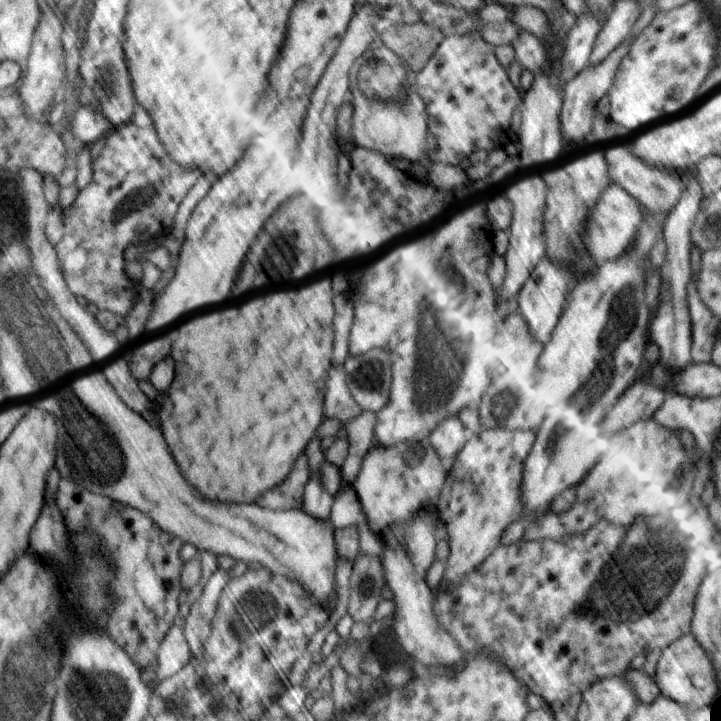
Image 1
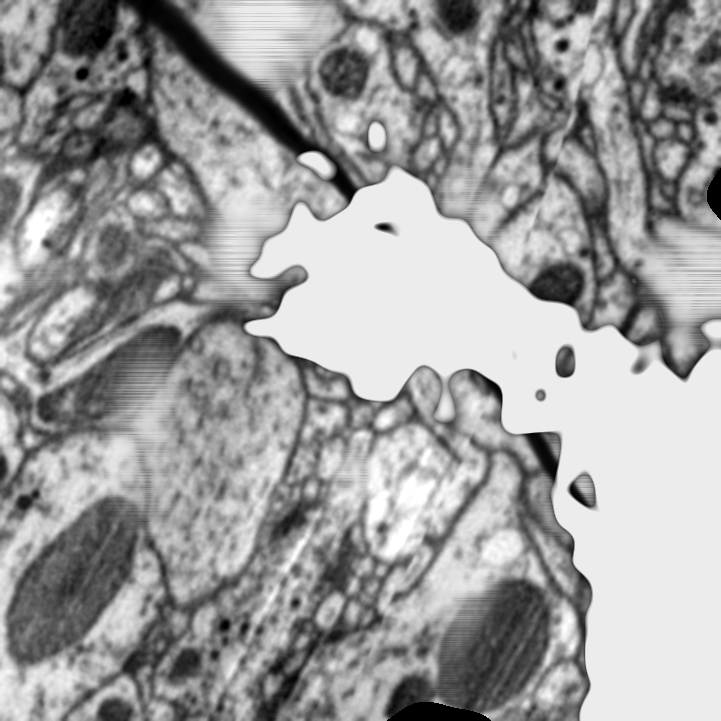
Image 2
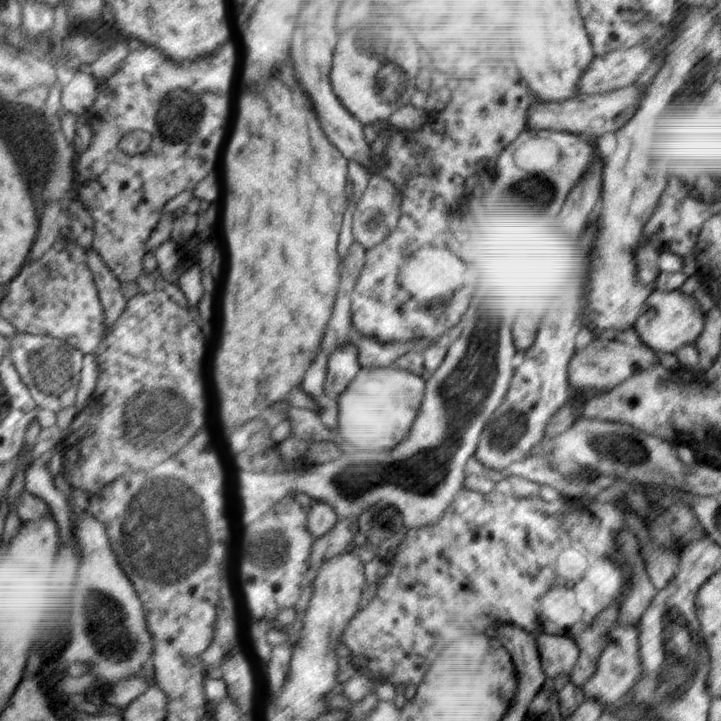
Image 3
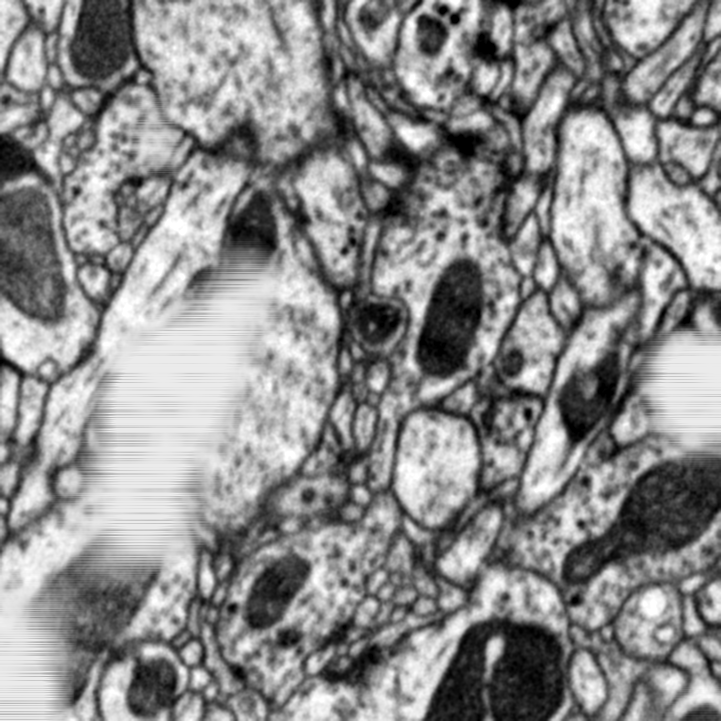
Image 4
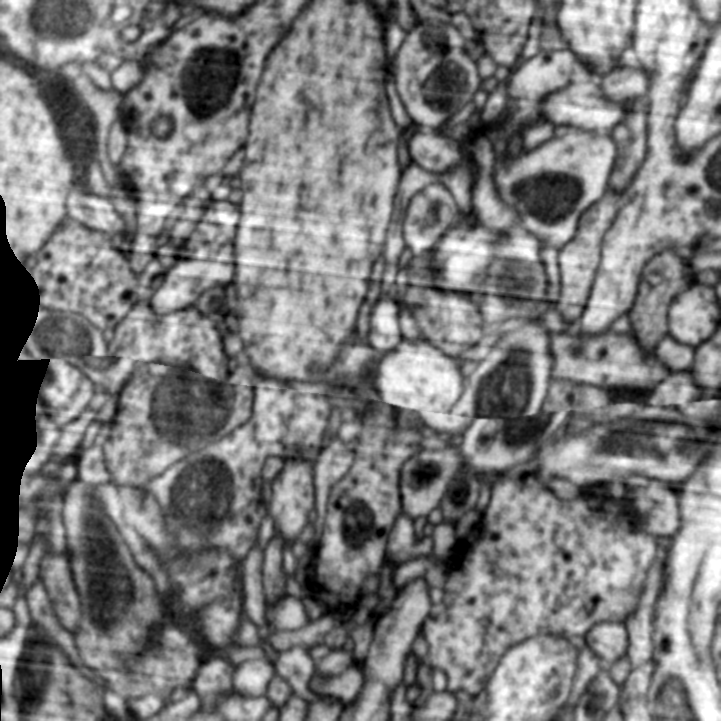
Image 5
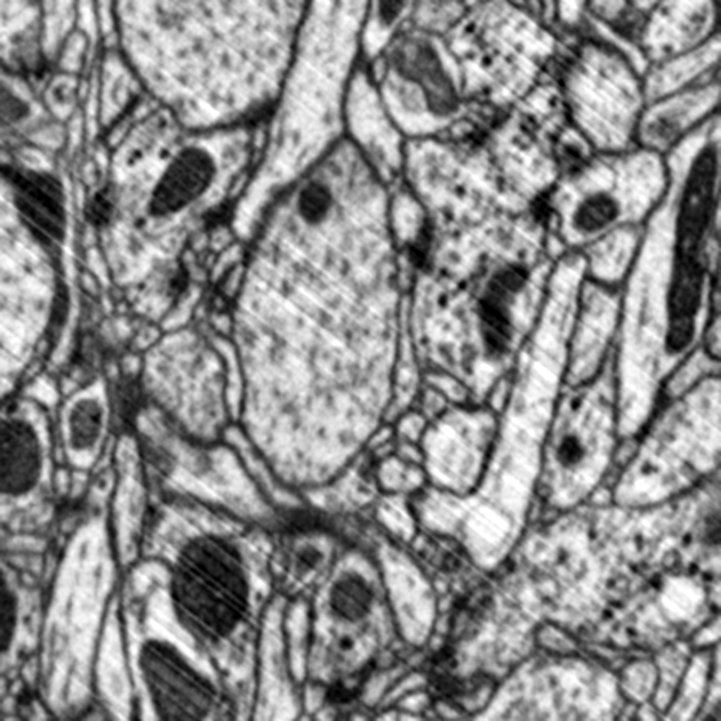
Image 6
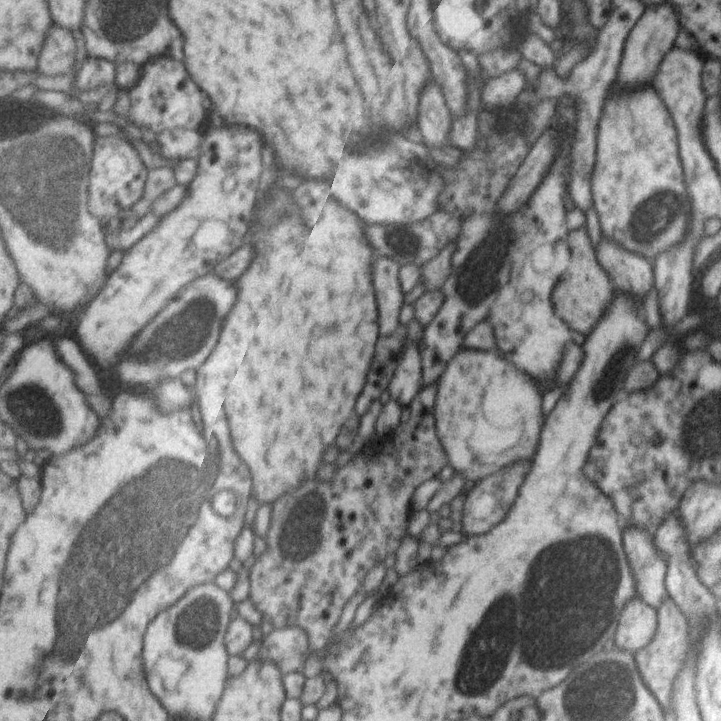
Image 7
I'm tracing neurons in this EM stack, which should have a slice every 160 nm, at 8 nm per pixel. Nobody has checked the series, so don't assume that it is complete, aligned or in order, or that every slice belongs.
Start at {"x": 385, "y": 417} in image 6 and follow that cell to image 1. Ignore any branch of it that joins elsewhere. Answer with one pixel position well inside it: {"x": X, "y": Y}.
{"x": 339, "y": 406}

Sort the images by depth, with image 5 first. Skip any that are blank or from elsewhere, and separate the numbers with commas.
5, 3, 6, 1, 4, 7, 2

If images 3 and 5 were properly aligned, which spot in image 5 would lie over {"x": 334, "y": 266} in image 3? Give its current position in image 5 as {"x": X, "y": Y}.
{"x": 387, "y": 253}

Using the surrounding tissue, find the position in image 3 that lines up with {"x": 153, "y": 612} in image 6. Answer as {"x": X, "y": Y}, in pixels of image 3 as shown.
{"x": 106, "y": 564}

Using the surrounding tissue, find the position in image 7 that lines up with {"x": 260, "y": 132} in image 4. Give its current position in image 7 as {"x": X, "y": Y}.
{"x": 282, "y": 91}

